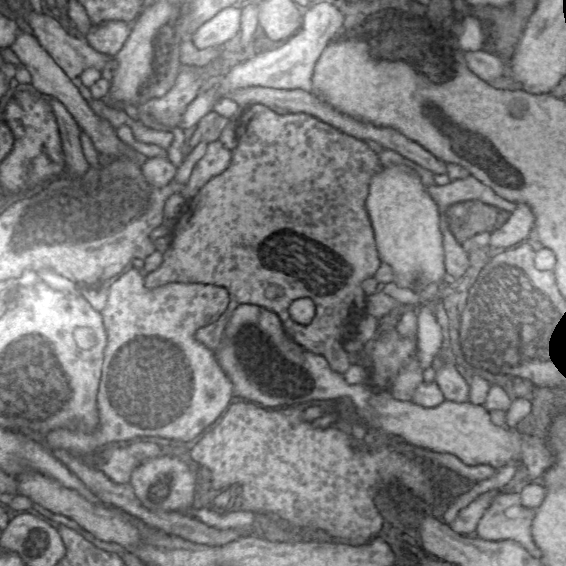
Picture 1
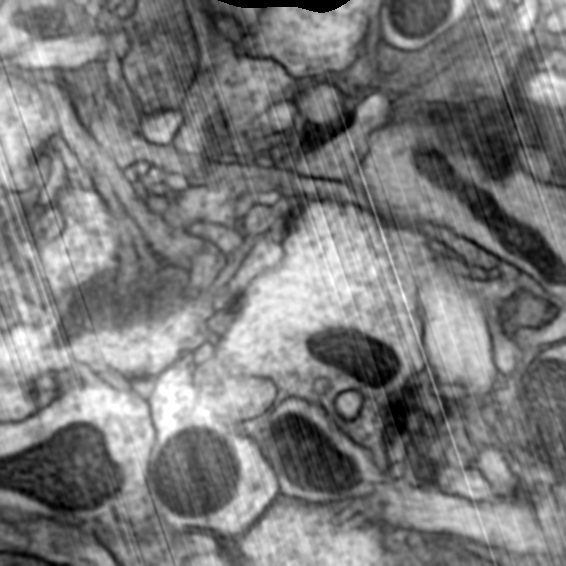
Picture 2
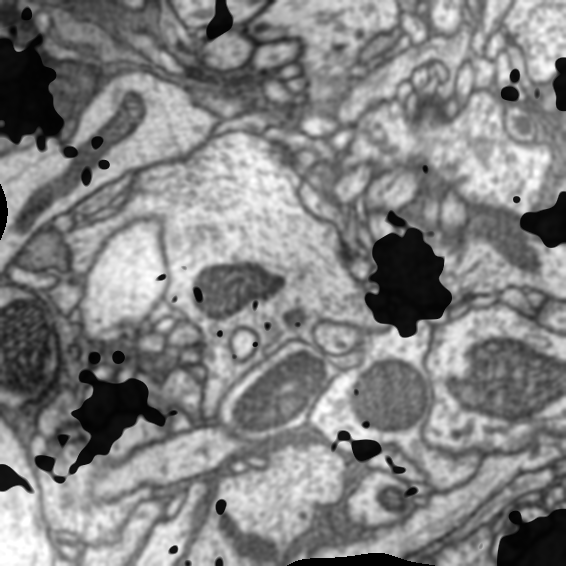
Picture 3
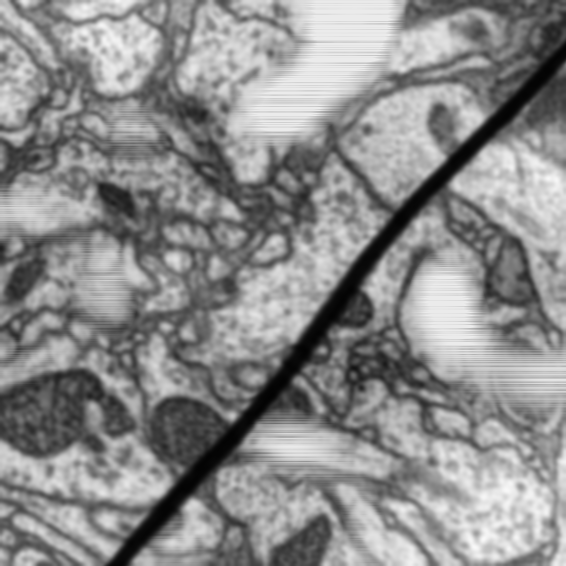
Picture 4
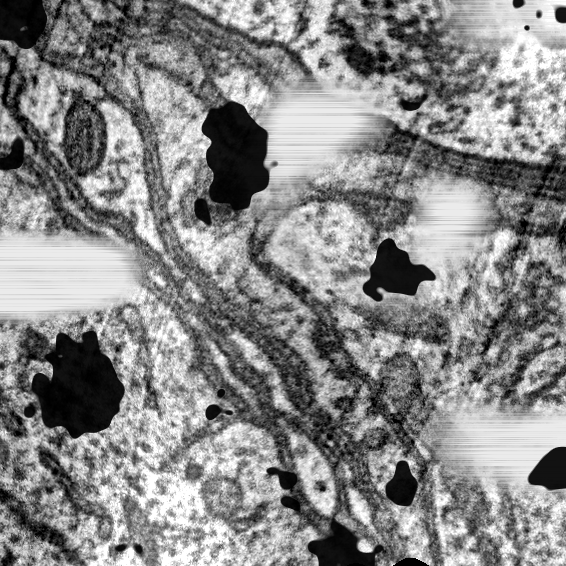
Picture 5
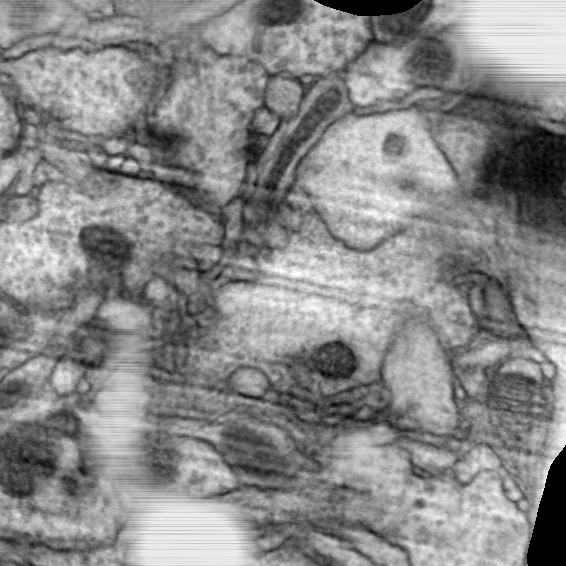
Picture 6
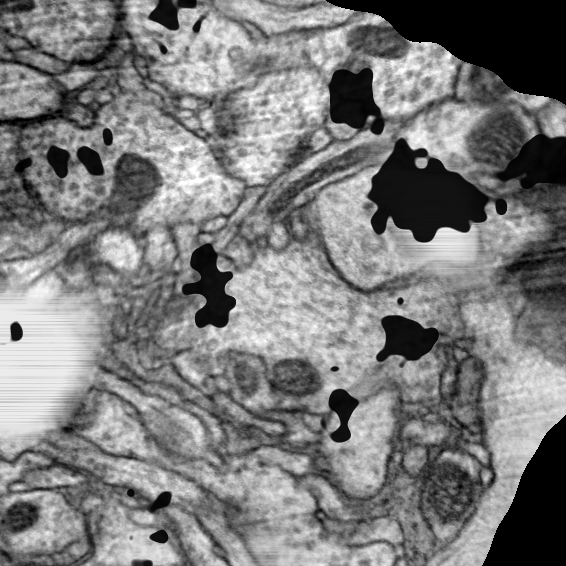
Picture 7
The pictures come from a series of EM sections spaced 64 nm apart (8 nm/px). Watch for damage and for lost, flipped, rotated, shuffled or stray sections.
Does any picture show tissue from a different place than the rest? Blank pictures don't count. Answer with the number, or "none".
5

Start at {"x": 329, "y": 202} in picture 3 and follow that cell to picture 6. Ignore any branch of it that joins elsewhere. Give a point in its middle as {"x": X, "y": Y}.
{"x": 246, "y": 270}

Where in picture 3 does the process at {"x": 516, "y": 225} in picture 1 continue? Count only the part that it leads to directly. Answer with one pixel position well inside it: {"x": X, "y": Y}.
{"x": 36, "y": 279}

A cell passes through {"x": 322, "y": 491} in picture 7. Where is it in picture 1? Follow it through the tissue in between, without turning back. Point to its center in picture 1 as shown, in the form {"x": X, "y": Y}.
{"x": 456, "y": 390}

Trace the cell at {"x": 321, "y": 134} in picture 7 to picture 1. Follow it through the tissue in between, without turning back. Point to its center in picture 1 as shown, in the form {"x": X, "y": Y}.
{"x": 216, "y": 32}

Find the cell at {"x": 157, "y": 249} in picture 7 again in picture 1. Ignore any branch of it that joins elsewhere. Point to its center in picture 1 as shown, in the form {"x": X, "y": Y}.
{"x": 158, "y": 171}

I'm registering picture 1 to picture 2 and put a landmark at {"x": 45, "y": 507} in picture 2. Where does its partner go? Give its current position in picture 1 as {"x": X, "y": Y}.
{"x": 0, "y": 419}

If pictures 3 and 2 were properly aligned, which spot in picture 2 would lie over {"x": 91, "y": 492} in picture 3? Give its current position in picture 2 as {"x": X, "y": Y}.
{"x": 521, "y": 534}

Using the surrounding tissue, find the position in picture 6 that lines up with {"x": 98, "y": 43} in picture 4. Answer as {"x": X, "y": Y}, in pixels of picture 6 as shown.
{"x": 70, "y": 76}

